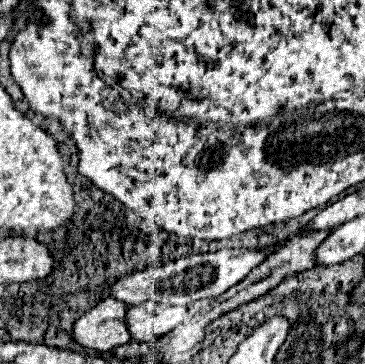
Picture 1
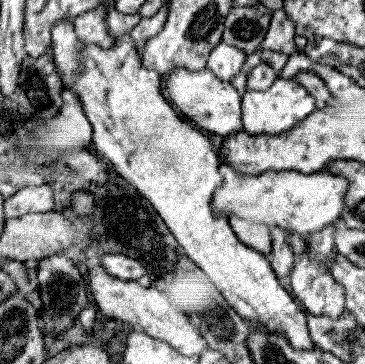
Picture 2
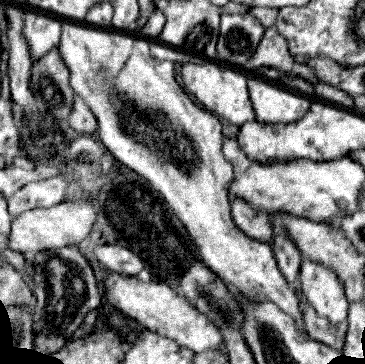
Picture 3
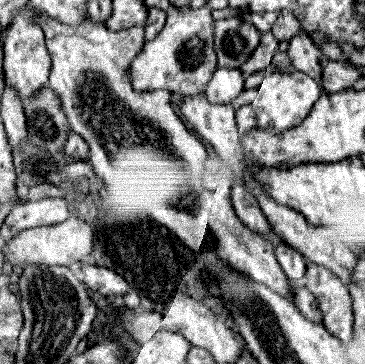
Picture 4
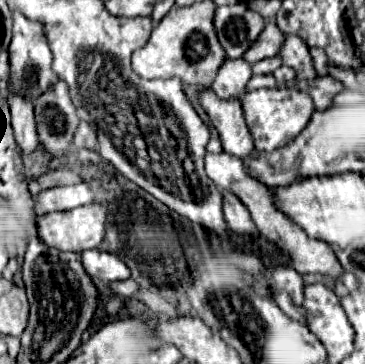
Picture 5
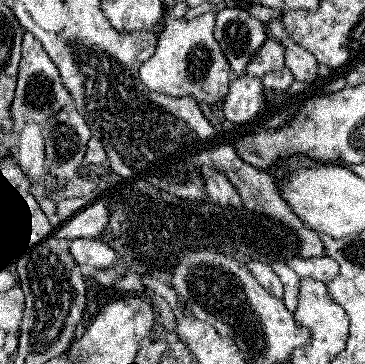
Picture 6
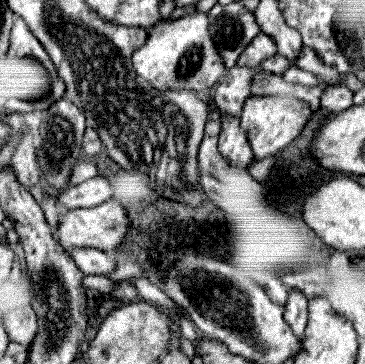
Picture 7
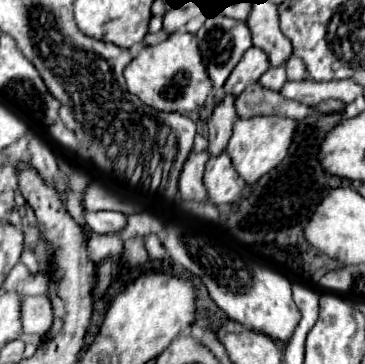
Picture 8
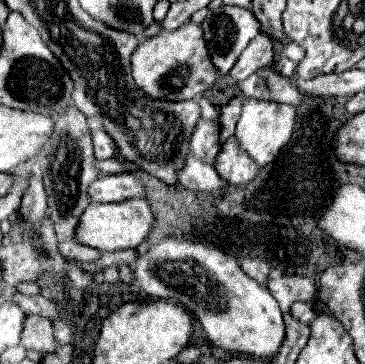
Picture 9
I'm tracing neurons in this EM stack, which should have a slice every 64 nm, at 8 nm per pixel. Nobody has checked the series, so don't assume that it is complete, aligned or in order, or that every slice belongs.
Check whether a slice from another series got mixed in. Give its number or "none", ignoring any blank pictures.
1

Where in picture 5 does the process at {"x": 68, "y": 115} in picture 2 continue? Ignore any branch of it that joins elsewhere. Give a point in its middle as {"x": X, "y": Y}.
{"x": 85, "y": 137}

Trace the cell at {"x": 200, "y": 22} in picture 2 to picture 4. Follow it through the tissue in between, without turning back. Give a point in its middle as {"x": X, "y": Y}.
{"x": 183, "y": 58}

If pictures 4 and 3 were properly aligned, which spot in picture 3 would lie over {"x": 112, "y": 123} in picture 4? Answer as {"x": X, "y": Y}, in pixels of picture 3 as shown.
{"x": 123, "y": 97}

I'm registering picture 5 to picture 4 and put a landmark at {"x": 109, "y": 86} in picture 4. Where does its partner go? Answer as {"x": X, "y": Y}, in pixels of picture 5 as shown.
{"x": 115, "y": 72}

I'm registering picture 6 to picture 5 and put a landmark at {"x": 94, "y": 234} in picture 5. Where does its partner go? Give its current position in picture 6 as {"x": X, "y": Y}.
{"x": 87, "y": 223}

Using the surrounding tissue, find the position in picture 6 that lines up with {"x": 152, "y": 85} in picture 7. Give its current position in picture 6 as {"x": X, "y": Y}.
{"x": 160, "y": 98}

